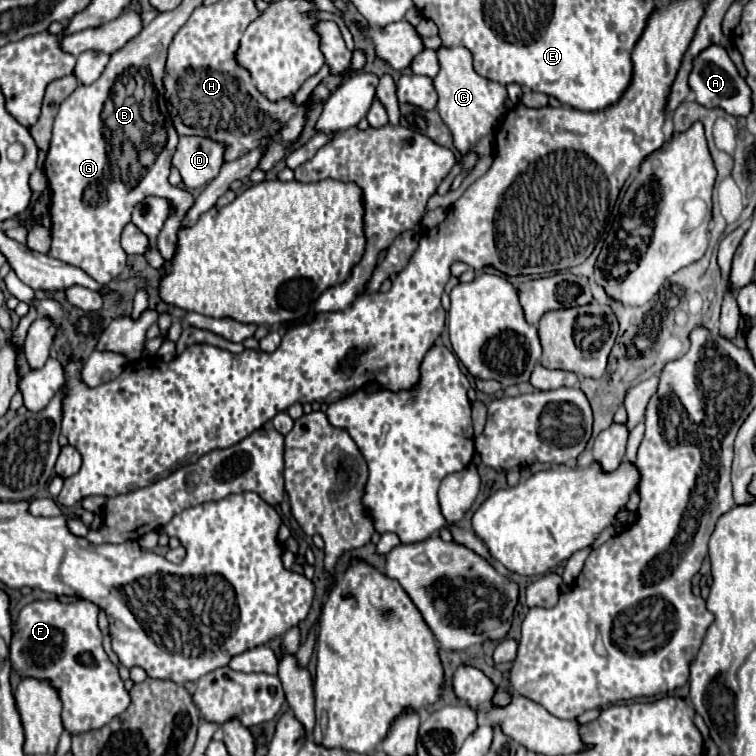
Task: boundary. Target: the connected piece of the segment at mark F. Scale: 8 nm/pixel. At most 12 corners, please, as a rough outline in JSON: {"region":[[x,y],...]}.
{"region":[[34,600],[10,662],[48,682],[64,728],[86,734],[130,704],[98,606]]}

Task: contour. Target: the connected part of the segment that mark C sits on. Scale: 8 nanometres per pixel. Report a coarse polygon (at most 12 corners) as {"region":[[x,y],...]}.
{"region":[[440,46],[436,110],[458,152],[496,132],[506,86],[472,52]]}

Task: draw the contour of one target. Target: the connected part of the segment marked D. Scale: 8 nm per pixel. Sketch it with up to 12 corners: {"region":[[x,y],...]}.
{"region":[[180,136],[172,166],[204,188],[222,166],[220,144]]}

